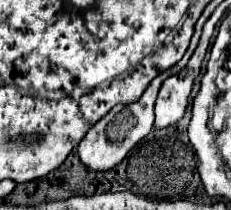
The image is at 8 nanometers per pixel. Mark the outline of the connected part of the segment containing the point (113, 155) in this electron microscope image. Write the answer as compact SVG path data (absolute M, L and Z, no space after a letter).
M181 59L175 67L163 71L161 75L157 75L151 85L147 87L147 91L143 93L143 97L131 105L115 105L101 121L97 121L89 133L81 139L79 147L77 147L77 153L79 153L79 159L81 163L93 171L93 173L101 173L101 171L109 171L113 169L115 165L119 165L123 161L123 157L153 129L153 105L155 105L155 97L159 93L159 87L161 83L169 77L169 75L175 75L181 71L185 59Z

